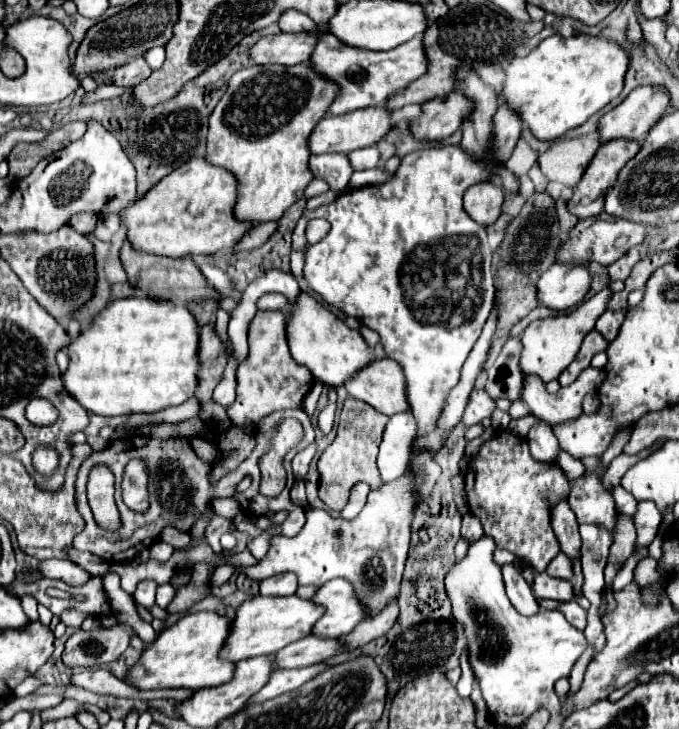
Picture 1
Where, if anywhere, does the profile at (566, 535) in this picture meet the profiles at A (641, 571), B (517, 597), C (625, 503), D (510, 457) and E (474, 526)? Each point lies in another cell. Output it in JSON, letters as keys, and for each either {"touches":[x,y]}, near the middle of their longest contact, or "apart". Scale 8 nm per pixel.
{"A":"apart","B":"apart","C":"apart","D":{"touches":[550,522]},"E":"apart"}

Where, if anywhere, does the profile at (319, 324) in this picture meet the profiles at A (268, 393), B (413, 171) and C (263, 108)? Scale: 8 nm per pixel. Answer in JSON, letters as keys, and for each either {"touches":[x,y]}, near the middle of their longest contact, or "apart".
{"A":{"touches":[289,350]},"B":{"touches":[329,305]},"C":"apart"}

